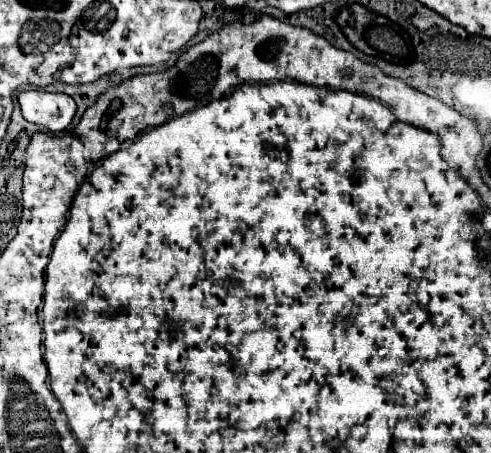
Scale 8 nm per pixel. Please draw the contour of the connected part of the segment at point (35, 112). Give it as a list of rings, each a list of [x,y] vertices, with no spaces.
[[[27,90],[17,96],[21,114],[27,122],[39,124],[51,132],[63,132],[73,122],[77,104],[67,94],[45,92],[45,90]]]

